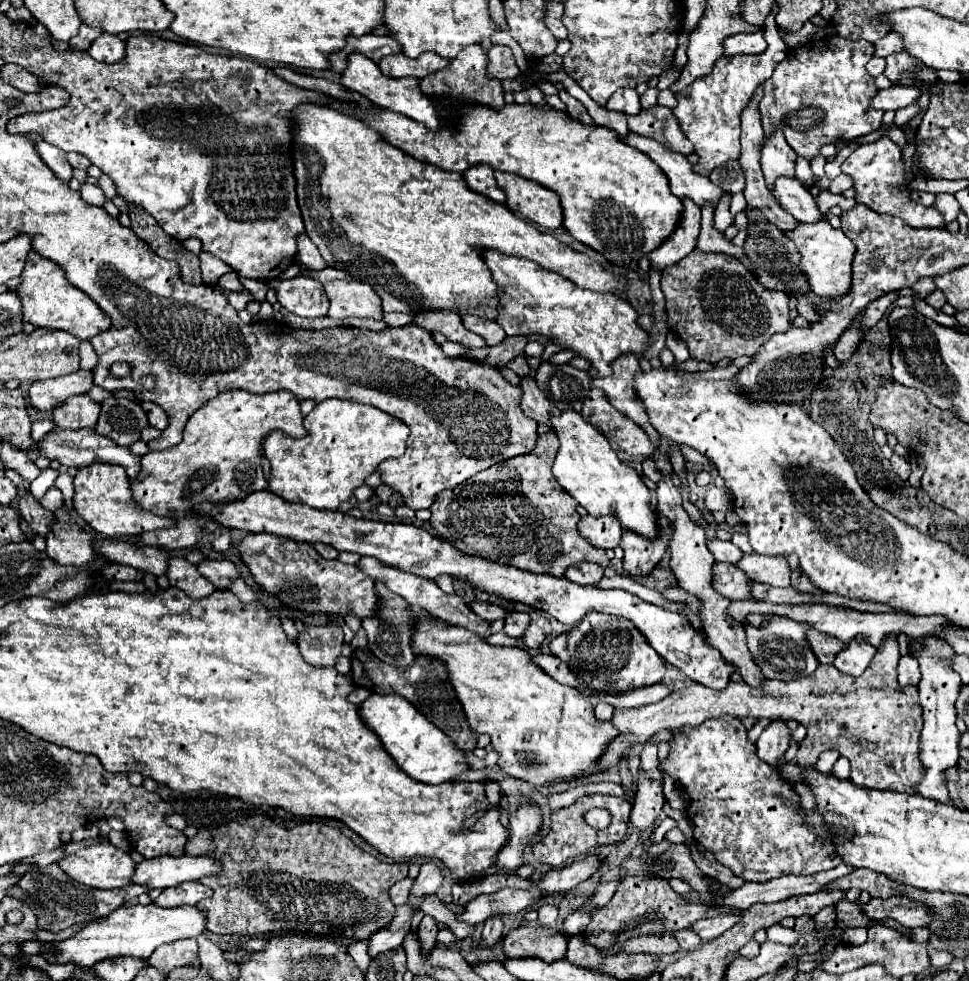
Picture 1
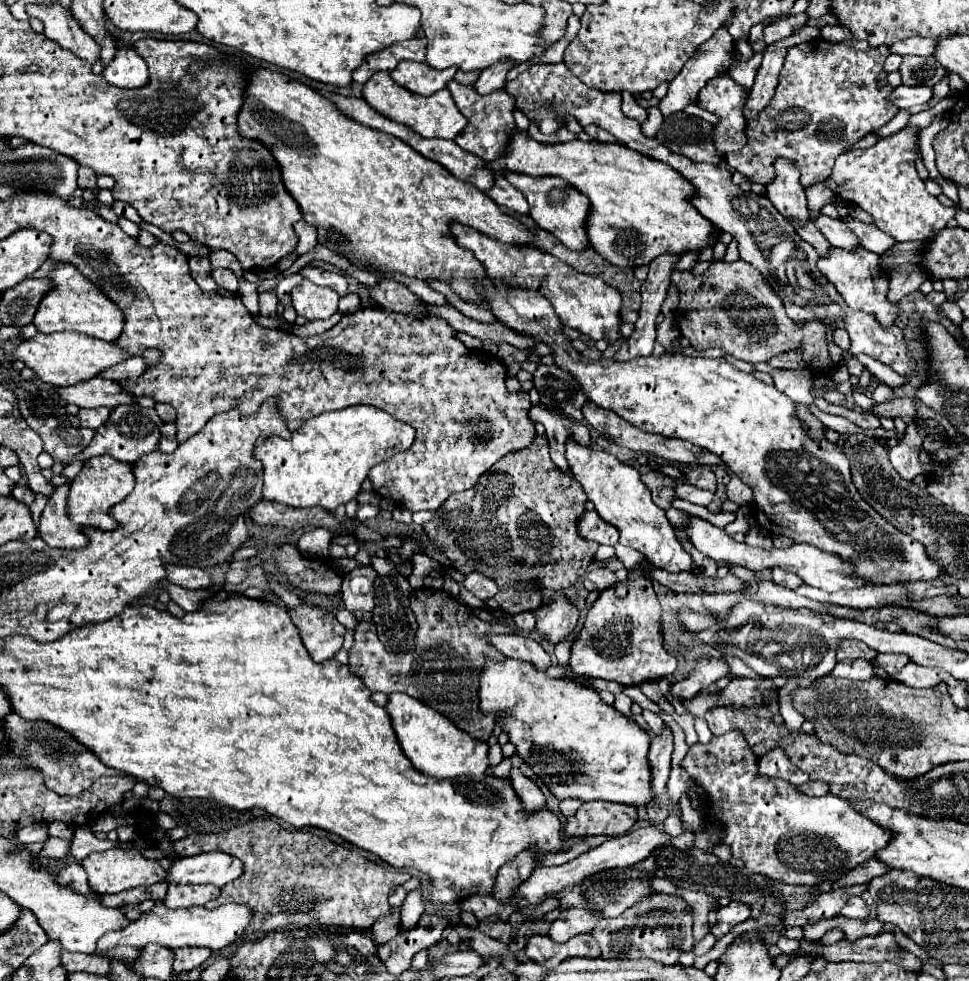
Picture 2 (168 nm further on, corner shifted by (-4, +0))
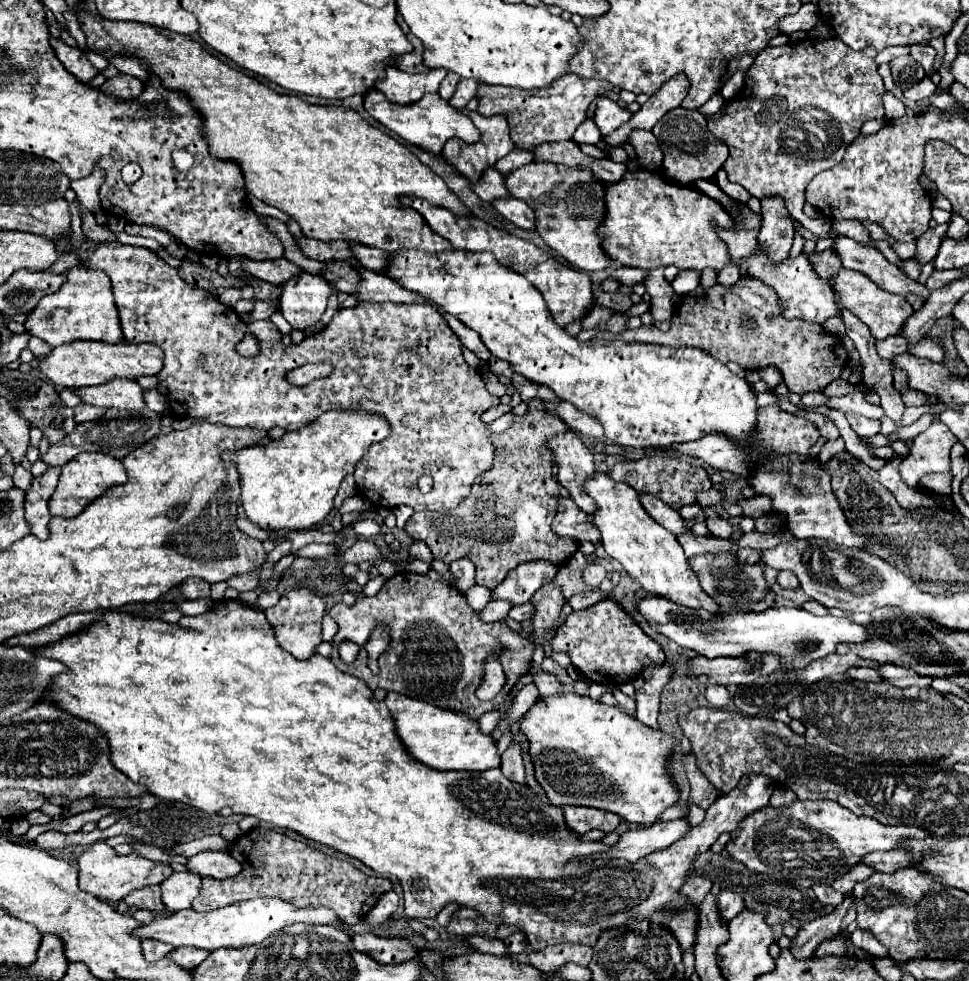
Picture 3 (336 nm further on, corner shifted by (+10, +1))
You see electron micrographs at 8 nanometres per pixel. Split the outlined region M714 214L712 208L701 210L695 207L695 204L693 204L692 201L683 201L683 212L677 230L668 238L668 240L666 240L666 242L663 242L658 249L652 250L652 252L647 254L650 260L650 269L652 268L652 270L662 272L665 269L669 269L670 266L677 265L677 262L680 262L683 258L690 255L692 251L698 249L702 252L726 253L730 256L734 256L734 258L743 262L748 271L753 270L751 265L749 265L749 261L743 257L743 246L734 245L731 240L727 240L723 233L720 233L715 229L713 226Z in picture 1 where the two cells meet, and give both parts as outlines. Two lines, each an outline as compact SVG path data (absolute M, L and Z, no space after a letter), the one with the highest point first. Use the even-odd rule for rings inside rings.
M683 201L683 212L677 230L658 249L647 254L650 269L658 272L669 269L696 249L701 232L701 211L692 201Z
M705 208L701 211L701 232L696 243L696 249L709 253L726 253L739 259L748 271L753 270L749 261L743 257L743 246L734 245L727 240L723 233L718 232L713 226L714 210Z

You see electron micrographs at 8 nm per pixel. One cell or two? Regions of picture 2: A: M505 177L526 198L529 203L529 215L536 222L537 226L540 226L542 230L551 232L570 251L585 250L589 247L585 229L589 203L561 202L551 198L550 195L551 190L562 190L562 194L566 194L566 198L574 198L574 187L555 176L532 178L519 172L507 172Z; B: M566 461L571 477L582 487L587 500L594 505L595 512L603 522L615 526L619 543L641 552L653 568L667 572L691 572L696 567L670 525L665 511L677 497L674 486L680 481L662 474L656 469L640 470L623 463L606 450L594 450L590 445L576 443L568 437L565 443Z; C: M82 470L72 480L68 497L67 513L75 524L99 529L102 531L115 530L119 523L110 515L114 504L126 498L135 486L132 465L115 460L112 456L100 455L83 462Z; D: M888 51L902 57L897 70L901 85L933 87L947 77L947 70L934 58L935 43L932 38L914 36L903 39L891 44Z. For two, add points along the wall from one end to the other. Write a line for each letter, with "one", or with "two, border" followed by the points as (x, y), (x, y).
A: one
B: two, border (642, 471), (640, 479), (649, 490), (651, 499), (665, 510)
C: one
D: two, border (932, 55), (907, 54), (902, 57)

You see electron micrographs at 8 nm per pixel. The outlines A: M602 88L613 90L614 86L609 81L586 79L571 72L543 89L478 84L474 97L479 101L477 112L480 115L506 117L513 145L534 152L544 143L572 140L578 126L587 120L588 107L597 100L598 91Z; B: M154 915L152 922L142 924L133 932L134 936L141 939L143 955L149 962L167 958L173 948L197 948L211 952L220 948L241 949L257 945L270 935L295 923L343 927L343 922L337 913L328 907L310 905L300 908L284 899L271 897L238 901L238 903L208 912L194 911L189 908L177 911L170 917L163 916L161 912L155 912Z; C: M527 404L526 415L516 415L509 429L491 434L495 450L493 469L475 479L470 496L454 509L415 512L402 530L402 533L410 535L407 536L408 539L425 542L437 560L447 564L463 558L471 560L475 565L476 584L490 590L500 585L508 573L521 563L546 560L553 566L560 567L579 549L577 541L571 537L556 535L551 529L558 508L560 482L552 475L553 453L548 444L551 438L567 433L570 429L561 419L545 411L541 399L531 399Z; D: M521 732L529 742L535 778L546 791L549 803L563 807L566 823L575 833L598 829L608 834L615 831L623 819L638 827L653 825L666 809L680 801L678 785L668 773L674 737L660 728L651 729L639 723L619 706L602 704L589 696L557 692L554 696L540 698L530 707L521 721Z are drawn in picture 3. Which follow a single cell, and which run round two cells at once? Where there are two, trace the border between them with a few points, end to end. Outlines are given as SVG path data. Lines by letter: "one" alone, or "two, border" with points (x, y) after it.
A: one
B: two, border (141, 940), (144, 938), (161, 940), (173, 947)
C: one
D: two, border (563, 807), (565, 805), (592, 806), (603, 810), (610, 810), (621, 819)

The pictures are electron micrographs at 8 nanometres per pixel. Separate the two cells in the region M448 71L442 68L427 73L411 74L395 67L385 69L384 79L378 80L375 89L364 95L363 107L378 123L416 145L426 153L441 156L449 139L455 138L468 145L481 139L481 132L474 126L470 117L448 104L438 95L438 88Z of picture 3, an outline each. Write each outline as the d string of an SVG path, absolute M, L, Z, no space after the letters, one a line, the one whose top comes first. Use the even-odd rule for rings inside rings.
M387 67L384 79L378 80L375 89L396 105L410 105L420 101L424 95L438 94L438 88L447 74L448 71L442 68L411 74L395 67Z
M370 89L364 97L365 111L378 123L405 139L407 143L416 145L434 156L441 156L449 139L460 139L468 145L477 143L481 139L481 132L474 126L470 117L466 116L463 110L450 106L448 101L441 99L437 93L424 95L420 101L410 105L396 105L388 101L377 89Z

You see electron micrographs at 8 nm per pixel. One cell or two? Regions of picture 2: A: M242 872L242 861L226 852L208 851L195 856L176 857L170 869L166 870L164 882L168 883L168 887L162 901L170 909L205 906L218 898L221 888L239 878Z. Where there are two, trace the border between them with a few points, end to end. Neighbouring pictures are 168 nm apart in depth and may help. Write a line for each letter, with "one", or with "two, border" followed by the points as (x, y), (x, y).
A: two, border (168, 885), (170, 883), (213, 883), (220, 888)

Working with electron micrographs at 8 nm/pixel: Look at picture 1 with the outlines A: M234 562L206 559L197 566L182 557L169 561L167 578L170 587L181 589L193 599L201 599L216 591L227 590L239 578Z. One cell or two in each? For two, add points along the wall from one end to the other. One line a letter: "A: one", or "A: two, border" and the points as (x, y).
A: two, border (197, 566), (196, 568), (217, 588)

